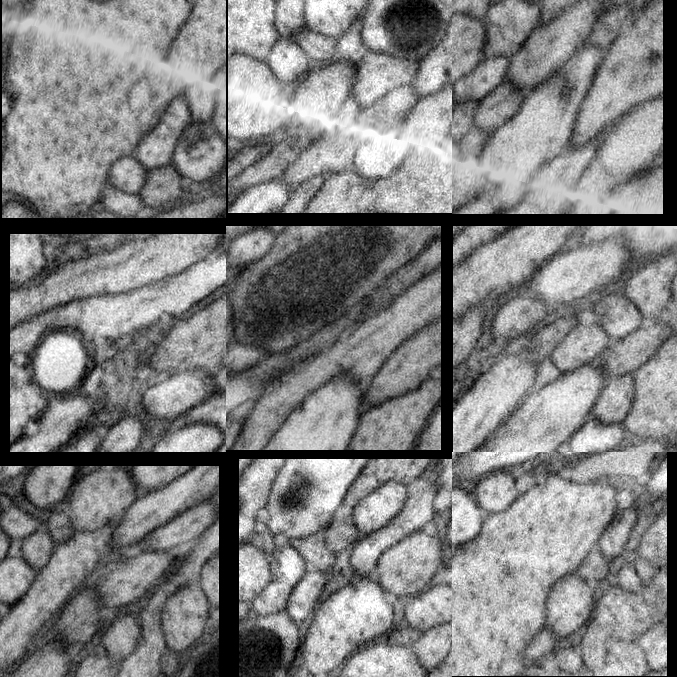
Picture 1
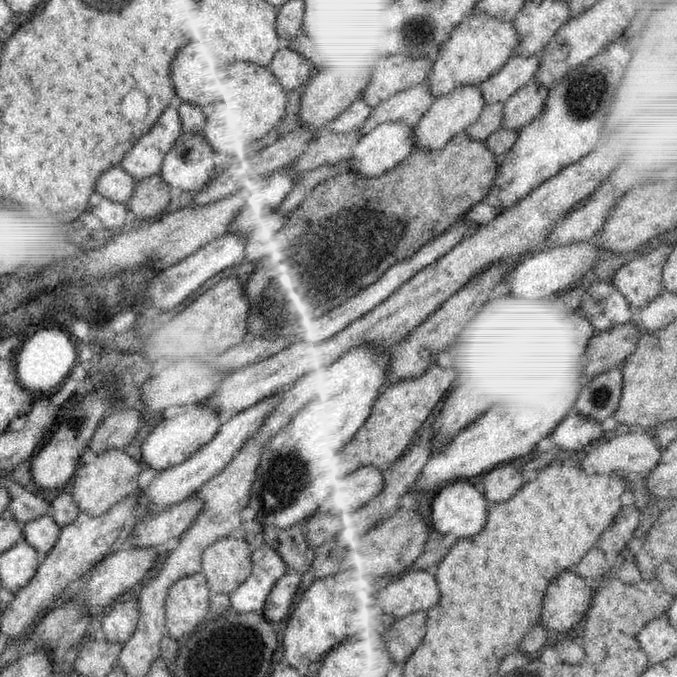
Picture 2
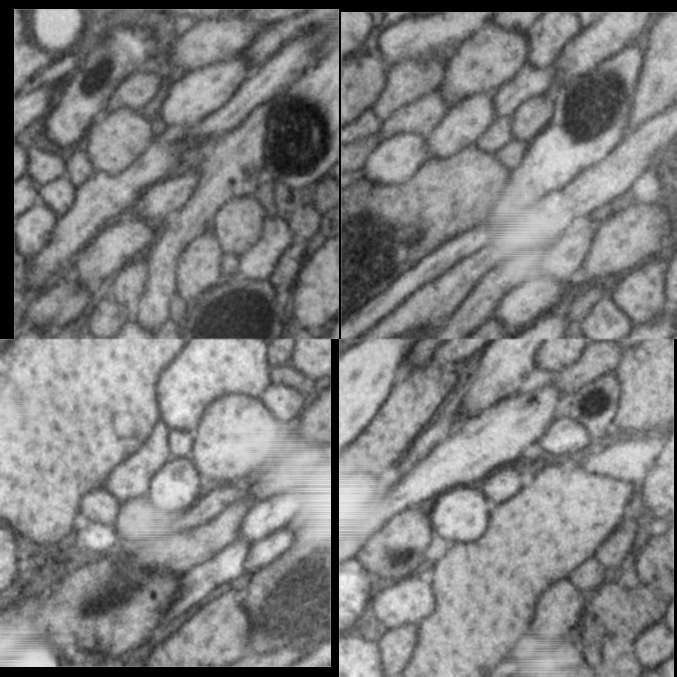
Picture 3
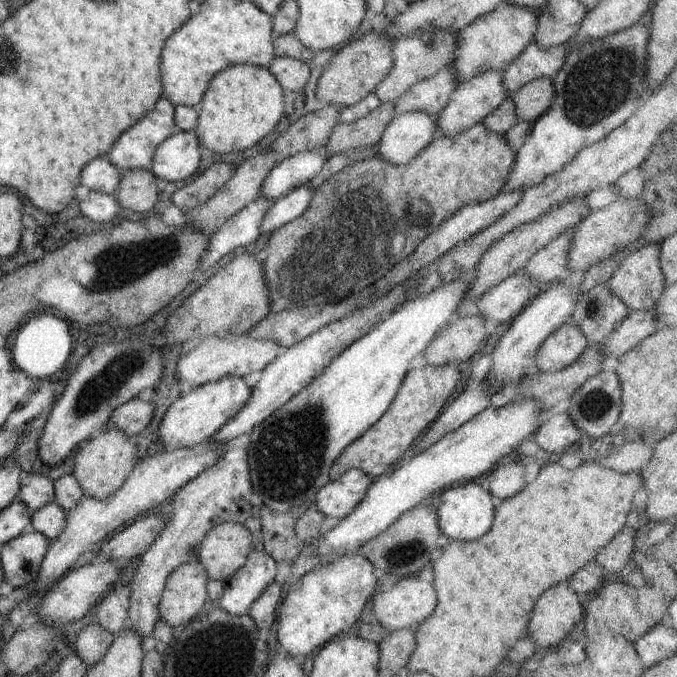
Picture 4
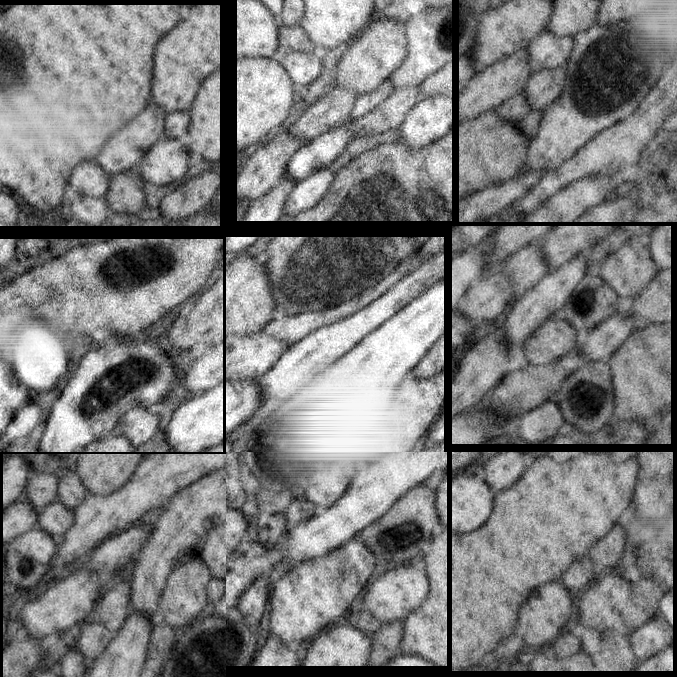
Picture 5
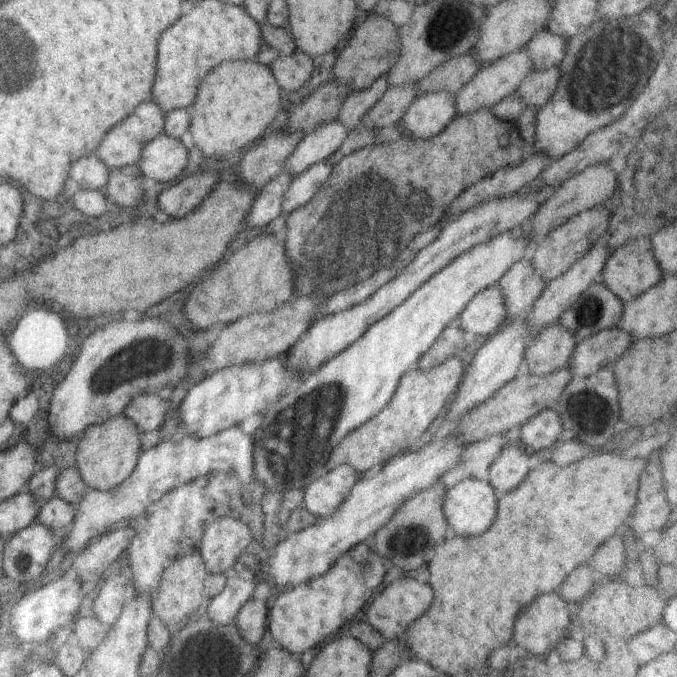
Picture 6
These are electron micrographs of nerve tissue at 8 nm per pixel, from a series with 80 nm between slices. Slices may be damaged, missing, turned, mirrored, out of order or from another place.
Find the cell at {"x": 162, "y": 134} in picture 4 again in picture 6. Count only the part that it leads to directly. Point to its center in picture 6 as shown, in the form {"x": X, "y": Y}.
{"x": 120, "y": 148}

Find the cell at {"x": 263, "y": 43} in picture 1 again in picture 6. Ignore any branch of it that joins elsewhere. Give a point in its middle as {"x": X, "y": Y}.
{"x": 214, "y": 33}

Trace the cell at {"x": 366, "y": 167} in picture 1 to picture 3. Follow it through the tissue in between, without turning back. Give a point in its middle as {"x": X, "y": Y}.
{"x": 395, "y": 159}

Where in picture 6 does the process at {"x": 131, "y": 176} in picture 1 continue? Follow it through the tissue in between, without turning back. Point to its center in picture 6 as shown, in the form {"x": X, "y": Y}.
{"x": 89, "y": 174}

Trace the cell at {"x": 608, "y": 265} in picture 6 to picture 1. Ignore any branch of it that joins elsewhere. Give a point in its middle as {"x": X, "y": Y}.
{"x": 648, "y": 288}

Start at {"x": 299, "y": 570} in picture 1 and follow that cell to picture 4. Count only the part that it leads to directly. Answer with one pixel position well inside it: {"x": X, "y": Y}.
{"x": 240, "y": 591}

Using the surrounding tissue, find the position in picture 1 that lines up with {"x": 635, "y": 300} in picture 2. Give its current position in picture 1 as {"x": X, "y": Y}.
{"x": 646, "y": 308}

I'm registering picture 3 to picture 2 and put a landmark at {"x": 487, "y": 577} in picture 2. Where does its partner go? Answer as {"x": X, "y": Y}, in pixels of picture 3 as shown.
{"x": 486, "y": 583}

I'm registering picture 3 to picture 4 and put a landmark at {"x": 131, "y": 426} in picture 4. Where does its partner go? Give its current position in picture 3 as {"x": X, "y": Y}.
{"x": 145, "y": 96}

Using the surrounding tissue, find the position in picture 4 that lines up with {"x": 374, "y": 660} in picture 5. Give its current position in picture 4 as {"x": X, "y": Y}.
{"x": 379, "y": 671}

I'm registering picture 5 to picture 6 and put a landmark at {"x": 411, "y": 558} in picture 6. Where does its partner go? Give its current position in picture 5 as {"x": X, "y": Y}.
{"x": 406, "y": 547}

